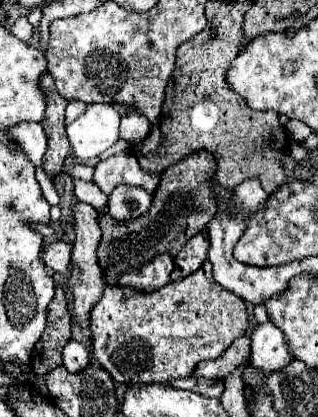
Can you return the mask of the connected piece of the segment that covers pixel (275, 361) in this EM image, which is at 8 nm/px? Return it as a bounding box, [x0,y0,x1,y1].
[251,325,295,377]

